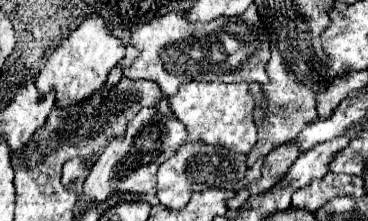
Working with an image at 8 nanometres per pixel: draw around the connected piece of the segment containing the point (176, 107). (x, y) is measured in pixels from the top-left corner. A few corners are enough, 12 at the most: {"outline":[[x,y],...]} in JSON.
{"outline":[[186,82],[168,100],[186,142],[248,154],[248,84]]}

